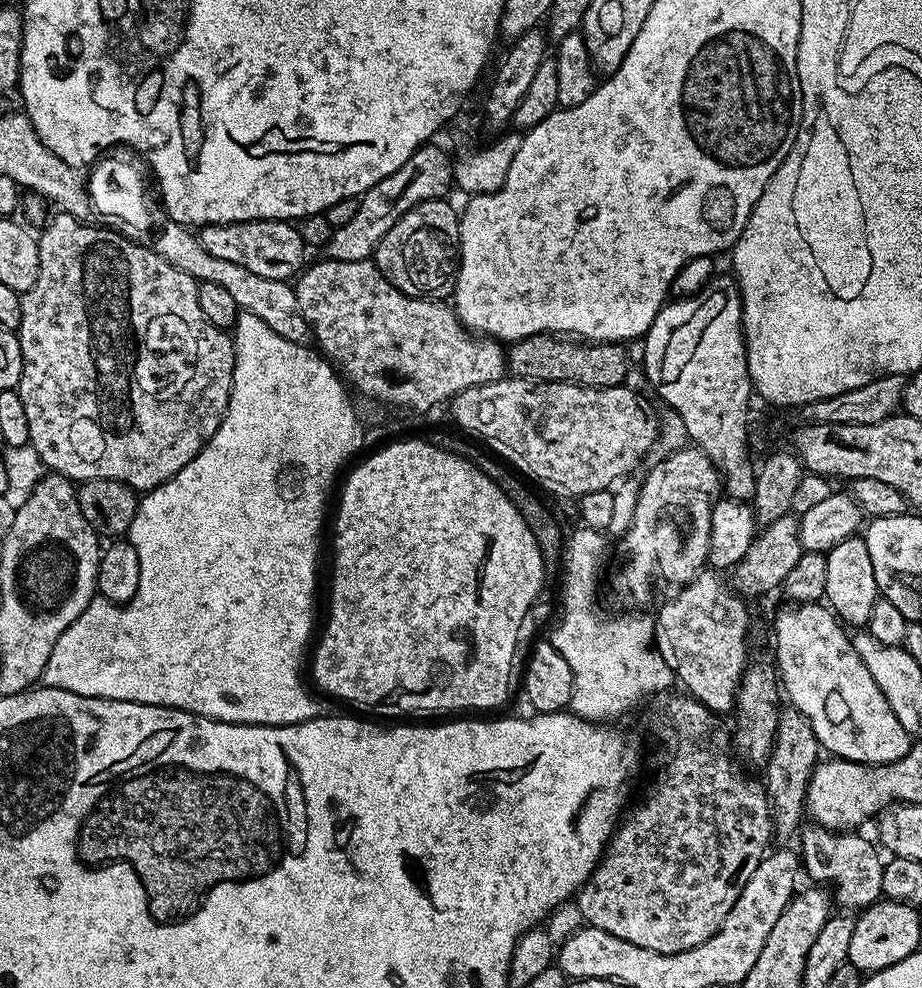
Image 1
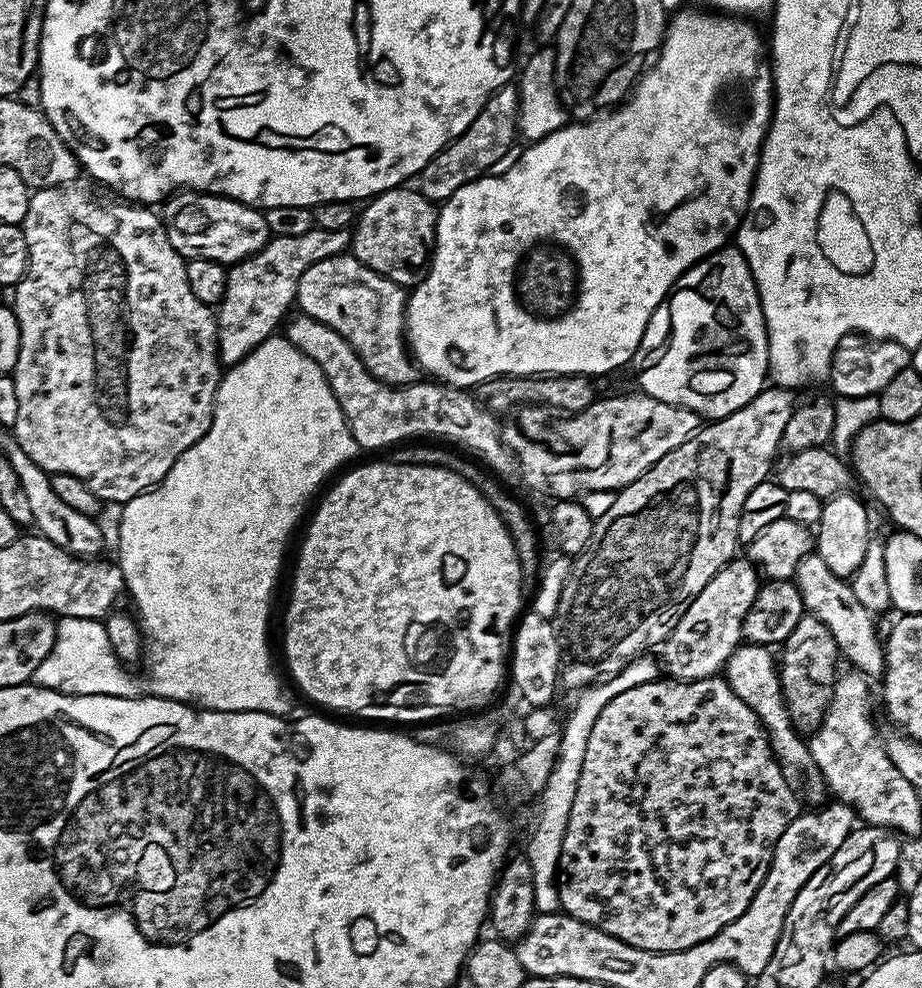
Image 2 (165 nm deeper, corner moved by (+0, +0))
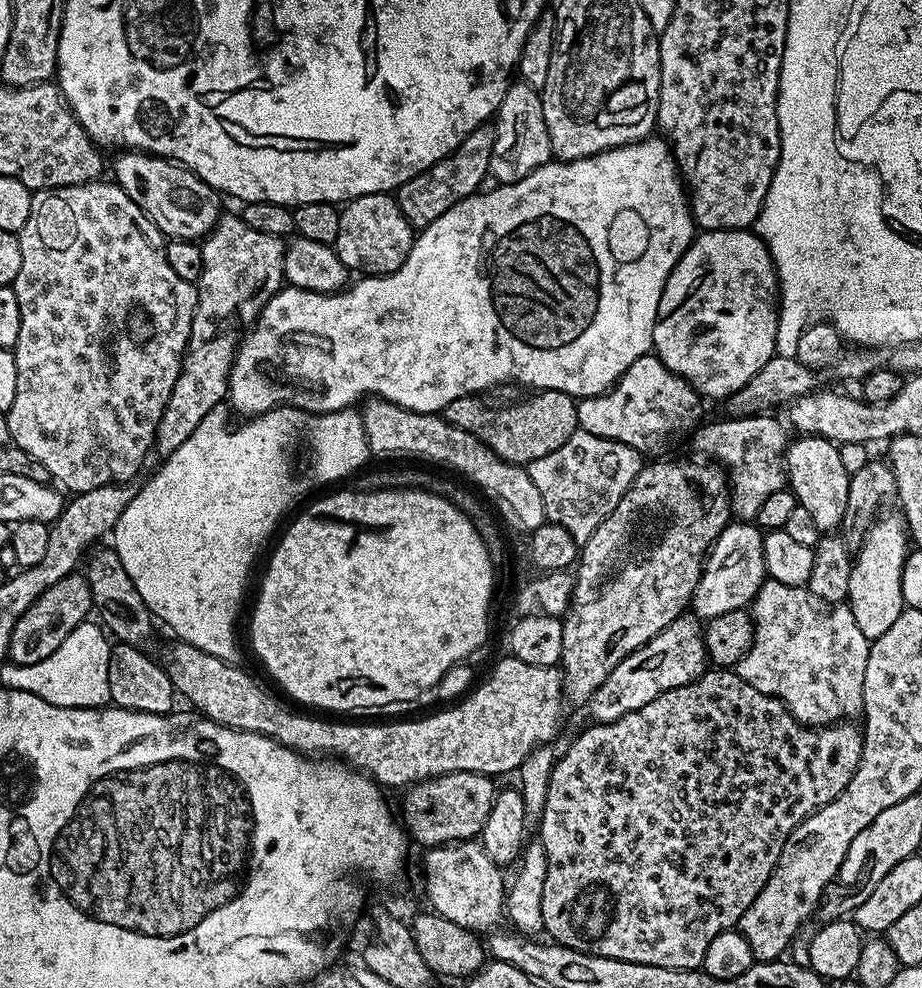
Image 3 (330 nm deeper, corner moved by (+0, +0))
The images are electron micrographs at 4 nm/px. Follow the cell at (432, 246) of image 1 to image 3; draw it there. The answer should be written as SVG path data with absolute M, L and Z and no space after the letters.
M379 192L347 201L340 208L338 238L334 245L338 258L353 273L364 276L385 276L397 272L412 249L414 229L402 214L395 195Z

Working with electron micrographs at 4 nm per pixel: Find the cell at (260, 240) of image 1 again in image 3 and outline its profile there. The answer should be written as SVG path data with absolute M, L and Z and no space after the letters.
M124 150L116 160L115 183L120 185L142 211L159 226L165 237L173 240L199 241L215 228L222 215L221 193L200 180L190 168L162 156L149 156L146 152Z

